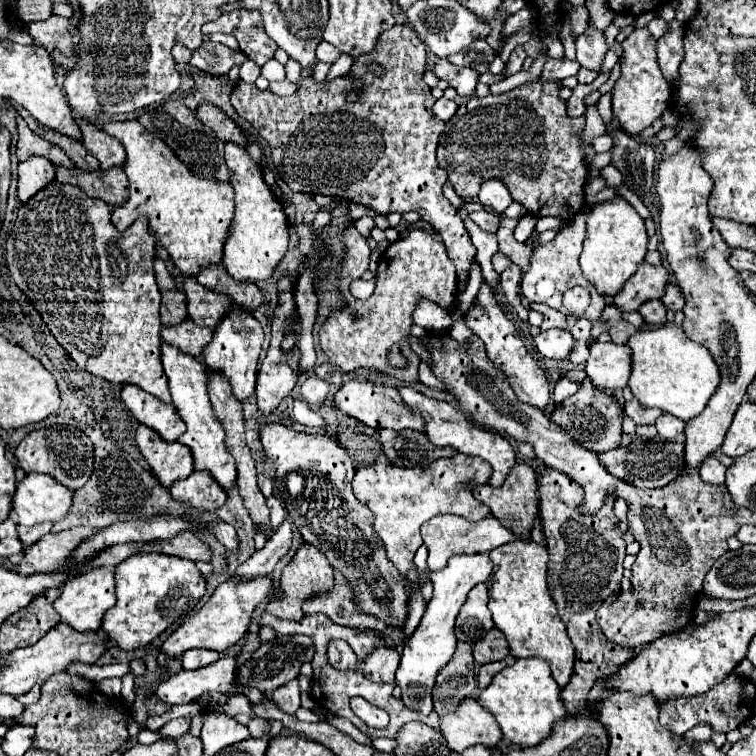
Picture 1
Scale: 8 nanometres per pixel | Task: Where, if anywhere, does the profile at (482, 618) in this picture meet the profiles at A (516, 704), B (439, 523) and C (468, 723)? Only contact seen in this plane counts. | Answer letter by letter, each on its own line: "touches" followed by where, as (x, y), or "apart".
A: apart
B: apart
C: apart

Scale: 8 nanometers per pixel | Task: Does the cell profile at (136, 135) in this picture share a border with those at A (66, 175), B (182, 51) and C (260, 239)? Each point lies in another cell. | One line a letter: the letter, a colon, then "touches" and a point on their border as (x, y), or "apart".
A: touches (127, 188)
B: apart
C: touches (230, 220)

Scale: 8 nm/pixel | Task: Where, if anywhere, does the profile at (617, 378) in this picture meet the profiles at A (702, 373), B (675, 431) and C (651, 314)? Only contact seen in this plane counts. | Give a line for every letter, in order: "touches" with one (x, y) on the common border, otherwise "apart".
A: touches (630, 364)
B: apart
C: apart

